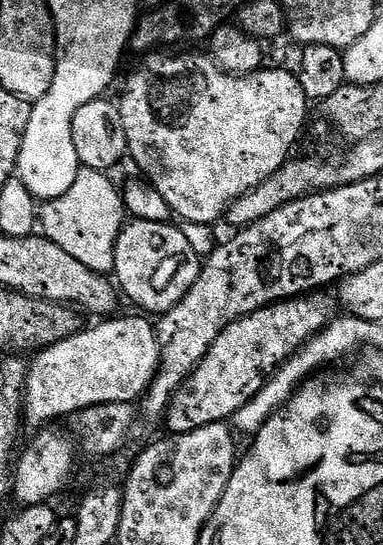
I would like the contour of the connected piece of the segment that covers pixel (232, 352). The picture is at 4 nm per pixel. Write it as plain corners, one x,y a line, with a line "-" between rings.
313,292
302,297
277,301
260,308
251,315
233,321
223,328
210,350
189,374
188,378
173,393
172,401
163,415
163,423
170,435
186,434
195,428
203,428
212,422
232,419
237,410
245,407
255,397
267,381
267,375
285,360
292,357
305,343
322,333
335,319
339,308
336,299
325,292

